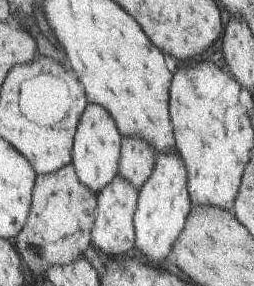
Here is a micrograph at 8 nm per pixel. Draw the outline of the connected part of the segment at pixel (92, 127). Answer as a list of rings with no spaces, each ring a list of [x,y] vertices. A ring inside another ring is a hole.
[[[89,103],[76,129],[73,161],[79,179],[93,191],[100,192],[108,183],[117,179],[120,173],[123,135],[116,119],[102,105]]]

